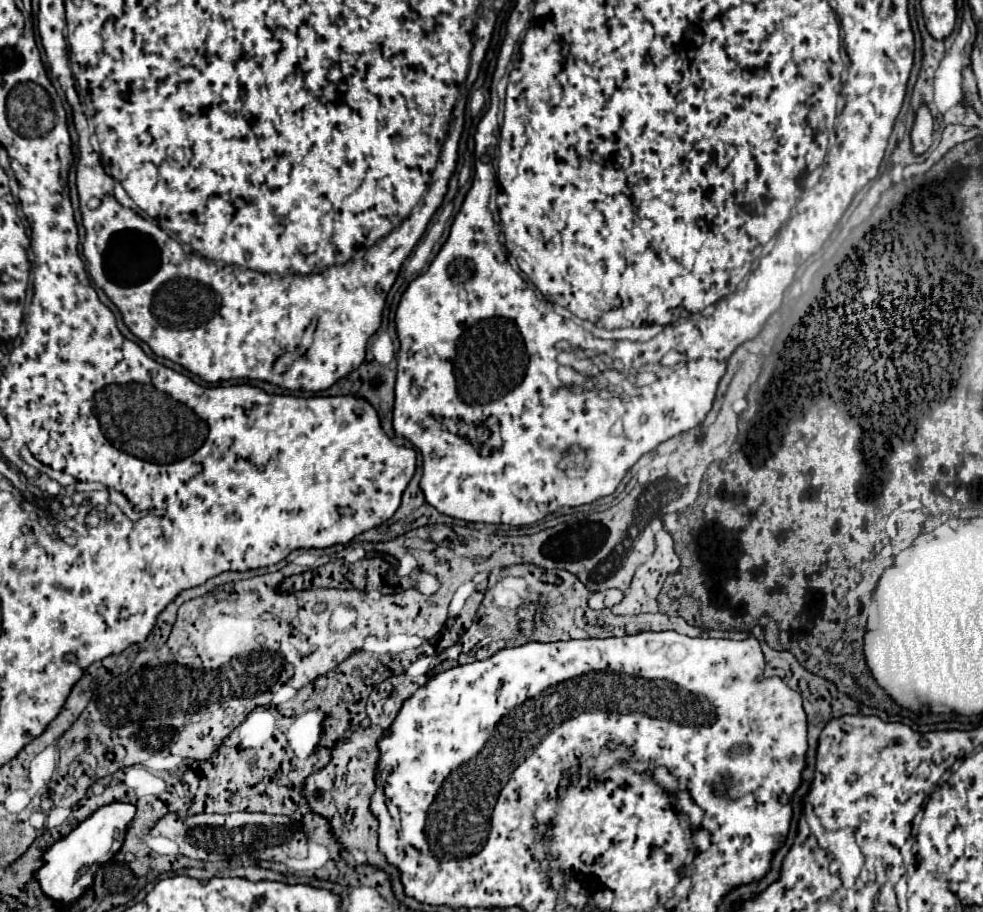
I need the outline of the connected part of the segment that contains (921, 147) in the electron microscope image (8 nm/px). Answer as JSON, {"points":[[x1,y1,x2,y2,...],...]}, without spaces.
{"points":[[921,106,915,116,915,126,911,130,913,154,923,154,933,142,933,118,927,106]]}

